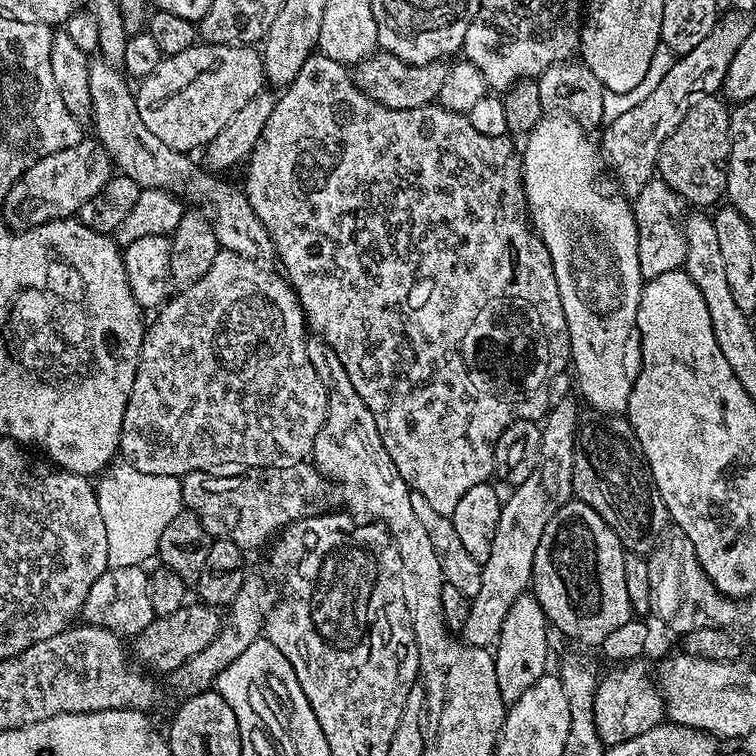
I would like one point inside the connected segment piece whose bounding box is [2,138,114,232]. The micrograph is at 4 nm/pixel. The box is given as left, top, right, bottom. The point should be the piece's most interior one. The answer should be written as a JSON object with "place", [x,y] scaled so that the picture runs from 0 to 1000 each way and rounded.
{"place":[74,247]}

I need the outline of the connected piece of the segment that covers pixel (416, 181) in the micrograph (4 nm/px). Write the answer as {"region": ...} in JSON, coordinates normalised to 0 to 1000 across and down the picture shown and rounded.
{"region":[[[414,71],[409,79],[399,82],[399,93],[394,93],[394,103],[389,103],[389,108],[384,108],[381,115],[365,127],[365,139],[357,151],[357,157],[352,160],[352,167],[336,193],[333,205],[325,213],[328,234],[324,235],[323,243],[320,242],[320,251],[328,258],[331,272],[336,272],[336,283],[341,283],[341,288],[349,295],[356,310],[360,311],[360,327],[364,337],[368,344],[370,339],[370,347],[376,352],[374,361],[386,377],[392,393],[397,396],[397,407],[402,413],[406,433],[411,438],[414,434],[418,438],[414,440],[422,448],[430,450],[442,463],[442,468],[447,468],[452,484],[458,484],[458,495],[463,495],[463,505],[468,505],[468,516],[474,516],[479,532],[484,532],[489,548],[495,548],[495,558],[500,563],[505,590],[511,590],[511,601],[516,601],[516,611],[521,611],[526,627],[532,627],[532,632],[546,651],[558,653],[558,659],[563,659],[563,664],[569,664],[569,669],[574,669],[574,675],[579,675],[579,680],[586,683],[598,684],[601,675],[606,671],[606,663],[624,644],[647,639],[652,634],[653,590],[659,585],[659,579],[664,579],[664,569],[669,569],[669,563],[675,563],[681,556],[713,557],[726,544],[725,512],[729,511],[730,501],[746,485],[749,488],[753,485],[757,474],[754,442],[749,431],[749,415],[743,415],[743,394],[738,394],[738,373],[733,368],[733,352],[728,347],[728,336],[722,331],[722,325],[717,321],[714,313],[704,306],[704,298],[698,288],[698,269],[693,261],[690,212],[685,205],[684,192],[681,196],[675,187],[676,184],[672,180],[648,183],[643,177],[632,177],[632,172],[627,172],[627,167],[622,167],[615,149],[597,148],[582,142],[581,136],[577,135],[548,146],[516,146],[511,140],[491,132],[471,112],[467,97],[456,86],[442,82],[442,77]]]}

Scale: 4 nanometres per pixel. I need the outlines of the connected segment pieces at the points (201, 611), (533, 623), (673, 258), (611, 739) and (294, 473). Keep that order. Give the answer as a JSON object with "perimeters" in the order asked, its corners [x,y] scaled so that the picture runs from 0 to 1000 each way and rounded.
{"perimeters":[[[[245,798],[243,803],[237,804],[230,812],[208,815],[198,823],[198,828],[193,828],[193,833],[181,839],[177,844],[179,872],[202,890],[234,889],[235,885],[243,882],[246,876],[251,876],[251,870],[257,870],[257,865],[262,865],[262,860],[272,860],[272,854],[278,854],[278,849],[283,849],[283,844],[291,837],[292,824],[292,811],[287,806],[279,804],[276,799]]],[[[694,786],[687,788],[675,802],[669,817],[664,823],[661,845],[653,853],[656,890],[659,892],[659,918],[664,918],[668,933],[685,929],[706,902],[717,893],[725,878],[725,836],[728,827],[720,816],[717,802],[708,788]]],[[[872,235],[856,238],[844,251],[844,257],[835,266],[839,294],[844,302],[844,357],[852,364],[853,370],[870,368],[870,362],[881,362],[903,356],[907,341],[907,320],[905,319],[905,299],[902,295],[902,266],[899,258]]],[[[832,876],[811,885],[811,889],[792,896],[786,918],[786,955],[795,981],[802,987],[821,984],[833,976],[844,976],[844,971],[854,971],[854,966],[870,960],[880,951],[878,926],[873,921],[869,901],[860,893],[860,884],[857,889],[852,876]]],[[[411,611],[377,619],[345,619],[315,630],[253,624],[241,631],[238,642],[243,672],[263,685],[276,709],[303,714],[324,728],[353,721],[390,688],[438,679],[450,661],[450,647]]]]}

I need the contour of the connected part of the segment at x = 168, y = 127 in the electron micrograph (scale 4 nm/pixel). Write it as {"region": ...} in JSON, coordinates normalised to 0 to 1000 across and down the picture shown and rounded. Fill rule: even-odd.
{"region":[[[261,56],[241,71],[216,75],[209,93],[184,107],[177,126],[193,172],[231,201],[254,204],[274,193],[351,111],[349,77],[337,62]]]}

